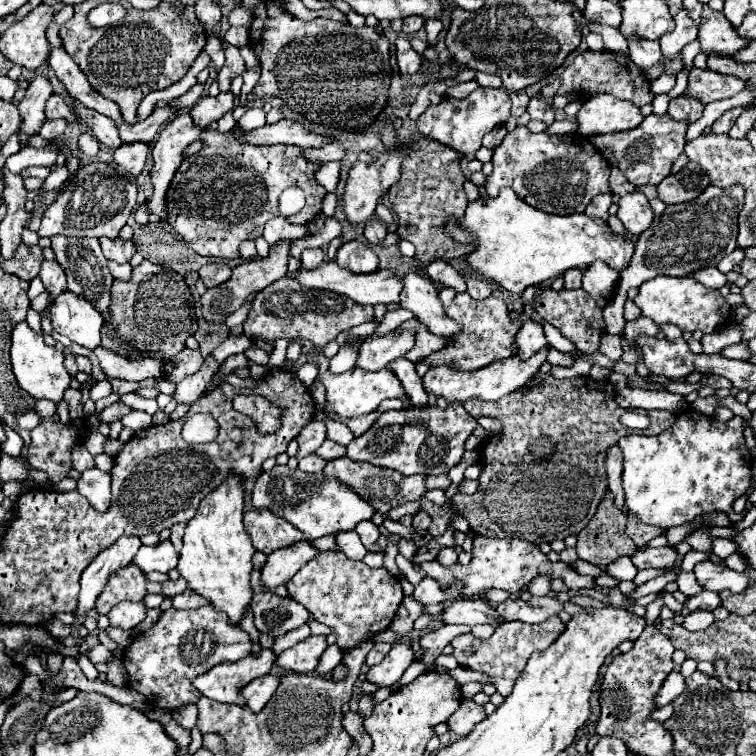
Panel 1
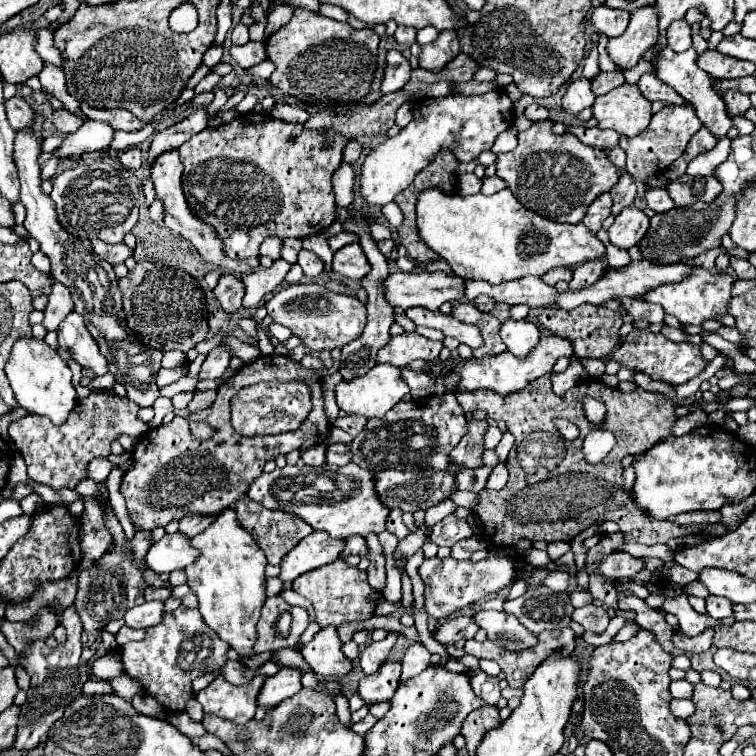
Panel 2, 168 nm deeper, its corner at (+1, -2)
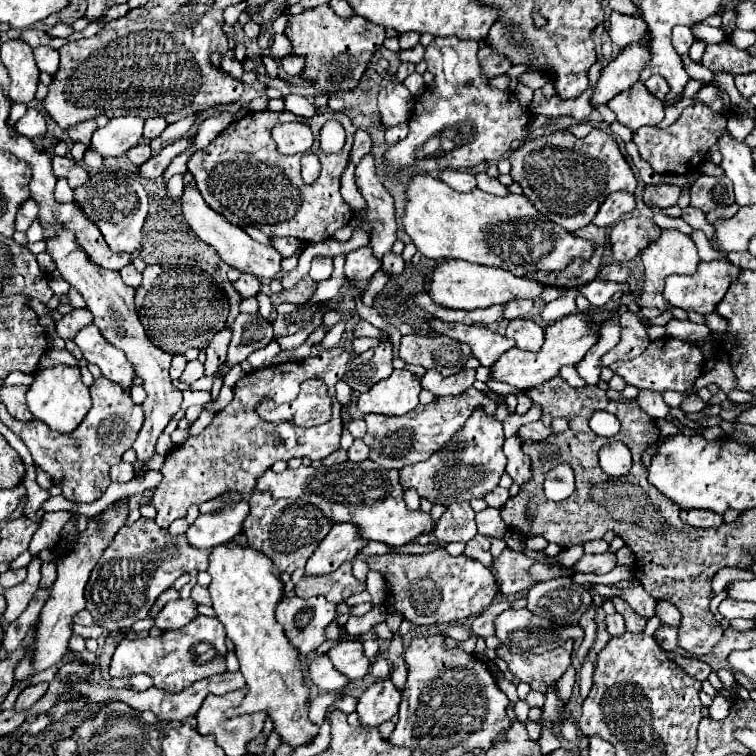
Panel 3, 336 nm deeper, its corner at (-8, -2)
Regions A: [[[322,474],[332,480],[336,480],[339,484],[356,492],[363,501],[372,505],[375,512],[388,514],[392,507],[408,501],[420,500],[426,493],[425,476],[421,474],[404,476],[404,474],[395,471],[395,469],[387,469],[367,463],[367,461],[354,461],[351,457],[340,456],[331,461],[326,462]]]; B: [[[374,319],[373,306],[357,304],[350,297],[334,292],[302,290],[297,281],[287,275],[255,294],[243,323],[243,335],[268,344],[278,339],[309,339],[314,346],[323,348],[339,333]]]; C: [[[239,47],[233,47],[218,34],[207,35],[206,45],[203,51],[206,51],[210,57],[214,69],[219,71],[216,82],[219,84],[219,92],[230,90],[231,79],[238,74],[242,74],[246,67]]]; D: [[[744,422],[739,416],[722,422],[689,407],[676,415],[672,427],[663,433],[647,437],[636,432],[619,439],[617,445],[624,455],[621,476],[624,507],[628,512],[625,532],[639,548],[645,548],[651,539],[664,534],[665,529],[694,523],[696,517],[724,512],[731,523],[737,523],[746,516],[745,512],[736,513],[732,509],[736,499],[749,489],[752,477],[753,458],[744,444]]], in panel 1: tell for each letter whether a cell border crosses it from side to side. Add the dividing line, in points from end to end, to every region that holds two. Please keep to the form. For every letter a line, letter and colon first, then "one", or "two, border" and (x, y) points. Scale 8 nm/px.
A: one
B: one
C: two, border (219, 37), (224, 54), (224, 62), (219, 72)
D: two, border (627, 514), (631, 513), (639, 520), (664, 530)

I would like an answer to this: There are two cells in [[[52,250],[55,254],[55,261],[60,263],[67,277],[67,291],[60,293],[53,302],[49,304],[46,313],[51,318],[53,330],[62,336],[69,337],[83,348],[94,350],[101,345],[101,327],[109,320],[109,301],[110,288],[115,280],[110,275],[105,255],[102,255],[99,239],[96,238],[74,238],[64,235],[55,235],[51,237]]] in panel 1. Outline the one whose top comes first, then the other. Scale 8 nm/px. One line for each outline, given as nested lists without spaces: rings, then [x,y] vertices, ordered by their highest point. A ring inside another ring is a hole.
[[[64,235],[51,237],[52,250],[55,254],[55,261],[60,263],[67,277],[67,290],[79,295],[85,295],[94,303],[98,312],[107,321],[109,320],[110,288],[115,280],[110,275],[105,255],[102,255],[99,239],[96,238],[74,238]]]
[[[70,290],[64,291],[49,304],[46,313],[51,318],[53,330],[62,336],[66,335],[78,345],[90,350],[101,345],[101,327],[106,320],[85,295],[72,293]]]

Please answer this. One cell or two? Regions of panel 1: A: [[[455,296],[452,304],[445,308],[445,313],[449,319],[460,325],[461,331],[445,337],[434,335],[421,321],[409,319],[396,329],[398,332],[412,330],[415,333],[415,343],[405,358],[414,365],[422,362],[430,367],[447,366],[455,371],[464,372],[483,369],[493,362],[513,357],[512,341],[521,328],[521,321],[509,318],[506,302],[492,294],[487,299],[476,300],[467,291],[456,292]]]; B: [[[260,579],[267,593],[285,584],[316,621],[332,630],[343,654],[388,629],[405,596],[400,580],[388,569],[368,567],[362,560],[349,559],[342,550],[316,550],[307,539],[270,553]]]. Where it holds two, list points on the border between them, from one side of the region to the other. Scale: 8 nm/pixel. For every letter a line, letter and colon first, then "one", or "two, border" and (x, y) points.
A: two, border (445, 337), (446, 342), (442, 348), (432, 352), (420, 361)
B: two, border (319, 552), (310, 558), (285, 584)

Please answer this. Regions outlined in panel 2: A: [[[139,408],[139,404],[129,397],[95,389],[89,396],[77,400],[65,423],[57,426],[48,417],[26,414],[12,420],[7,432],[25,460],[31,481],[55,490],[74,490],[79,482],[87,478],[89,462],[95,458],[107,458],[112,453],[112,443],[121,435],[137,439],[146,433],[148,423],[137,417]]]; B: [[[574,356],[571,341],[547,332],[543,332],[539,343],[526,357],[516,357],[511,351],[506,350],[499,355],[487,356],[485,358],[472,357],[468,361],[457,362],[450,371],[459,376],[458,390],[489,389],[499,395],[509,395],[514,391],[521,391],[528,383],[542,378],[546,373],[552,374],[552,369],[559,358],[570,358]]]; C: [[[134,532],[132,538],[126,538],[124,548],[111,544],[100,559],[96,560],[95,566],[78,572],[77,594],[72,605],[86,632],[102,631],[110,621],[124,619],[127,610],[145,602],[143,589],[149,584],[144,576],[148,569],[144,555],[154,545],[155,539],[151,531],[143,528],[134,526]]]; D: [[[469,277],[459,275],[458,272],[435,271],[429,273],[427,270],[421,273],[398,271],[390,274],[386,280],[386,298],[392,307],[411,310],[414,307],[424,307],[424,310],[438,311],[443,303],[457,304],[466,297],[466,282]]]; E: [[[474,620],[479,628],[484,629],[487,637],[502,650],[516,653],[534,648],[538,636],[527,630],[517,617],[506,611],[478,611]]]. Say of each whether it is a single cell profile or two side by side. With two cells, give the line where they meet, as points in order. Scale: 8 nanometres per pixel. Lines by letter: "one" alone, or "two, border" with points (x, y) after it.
A: one
B: one
C: one
D: one
E: one

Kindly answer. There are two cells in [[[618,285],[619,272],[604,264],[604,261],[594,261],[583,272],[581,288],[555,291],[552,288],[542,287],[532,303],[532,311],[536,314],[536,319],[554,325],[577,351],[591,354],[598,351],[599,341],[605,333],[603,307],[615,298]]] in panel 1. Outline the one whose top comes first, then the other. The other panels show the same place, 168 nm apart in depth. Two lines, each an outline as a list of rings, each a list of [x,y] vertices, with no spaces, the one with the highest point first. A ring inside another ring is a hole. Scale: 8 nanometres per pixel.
[[[594,261],[583,272],[581,288],[600,308],[606,307],[606,304],[615,298],[618,285],[619,272],[604,264],[604,261]]]
[[[541,288],[536,299],[532,303],[532,311],[536,319],[548,321],[554,325],[566,339],[581,353],[594,353],[598,351],[599,341],[605,333],[603,308],[598,307],[592,297],[585,293],[584,289],[560,289]]]

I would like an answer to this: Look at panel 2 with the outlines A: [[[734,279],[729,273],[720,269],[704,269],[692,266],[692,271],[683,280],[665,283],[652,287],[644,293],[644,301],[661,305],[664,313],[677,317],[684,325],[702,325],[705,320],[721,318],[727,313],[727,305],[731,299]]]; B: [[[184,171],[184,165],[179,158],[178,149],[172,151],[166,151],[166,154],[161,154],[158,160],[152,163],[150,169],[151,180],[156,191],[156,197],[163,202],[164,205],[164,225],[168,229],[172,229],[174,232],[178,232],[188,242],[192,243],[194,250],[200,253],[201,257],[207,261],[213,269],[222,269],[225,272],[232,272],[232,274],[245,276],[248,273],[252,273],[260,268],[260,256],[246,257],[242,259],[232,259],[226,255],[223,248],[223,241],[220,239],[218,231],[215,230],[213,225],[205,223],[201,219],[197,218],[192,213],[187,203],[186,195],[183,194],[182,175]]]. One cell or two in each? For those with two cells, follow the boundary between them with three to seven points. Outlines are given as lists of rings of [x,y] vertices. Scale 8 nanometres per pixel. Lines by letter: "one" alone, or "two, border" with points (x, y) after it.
A: one
B: one

